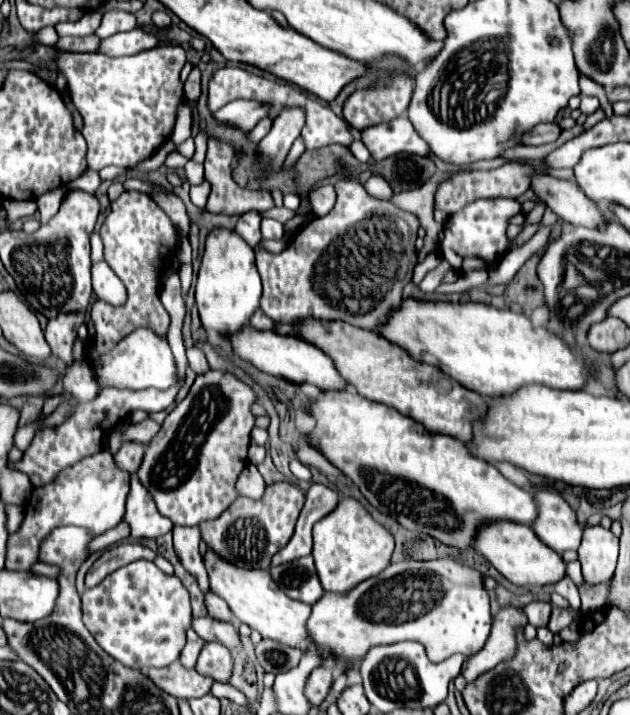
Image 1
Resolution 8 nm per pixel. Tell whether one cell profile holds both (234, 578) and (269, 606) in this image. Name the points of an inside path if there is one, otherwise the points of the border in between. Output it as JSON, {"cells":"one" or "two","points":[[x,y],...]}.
{"cells":"one","points":[[249,592]]}

